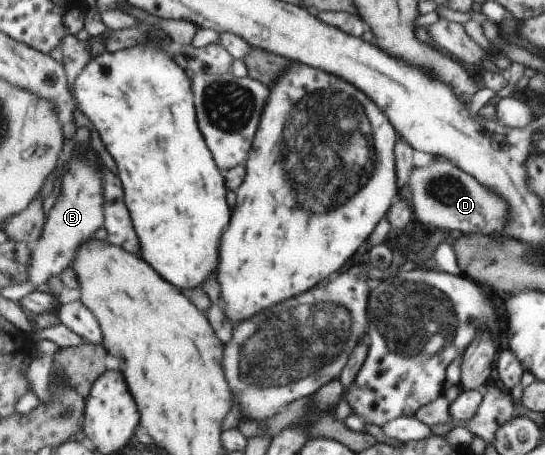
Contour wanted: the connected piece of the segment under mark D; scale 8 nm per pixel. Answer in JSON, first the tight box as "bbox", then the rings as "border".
{"bbox":[407,158,508,234],"border":[[[446,158],[432,159],[424,167],[413,167],[407,183],[410,189],[409,203],[416,219],[424,226],[436,229],[460,231],[469,234],[498,234],[502,231],[508,205],[494,191],[480,185],[471,174],[467,174]]]}

